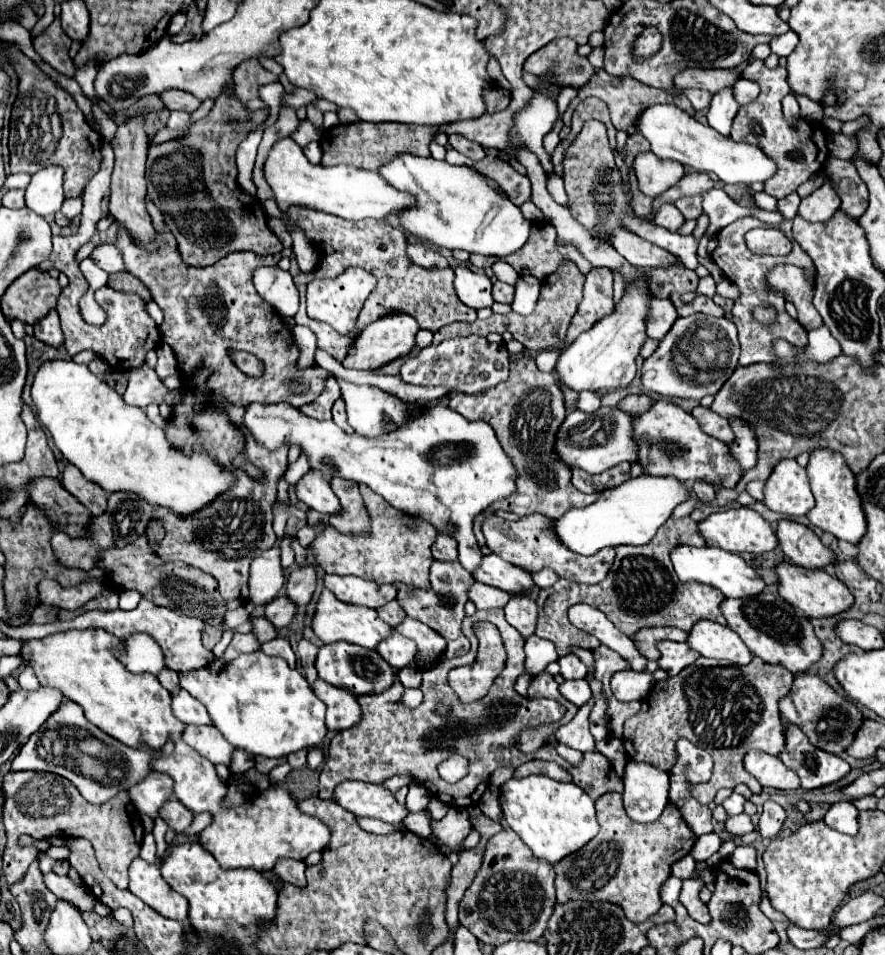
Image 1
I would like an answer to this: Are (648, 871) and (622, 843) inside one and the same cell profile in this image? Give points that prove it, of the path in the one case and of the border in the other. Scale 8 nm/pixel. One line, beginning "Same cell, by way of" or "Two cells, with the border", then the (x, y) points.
Same cell, by way of (648, 856)

